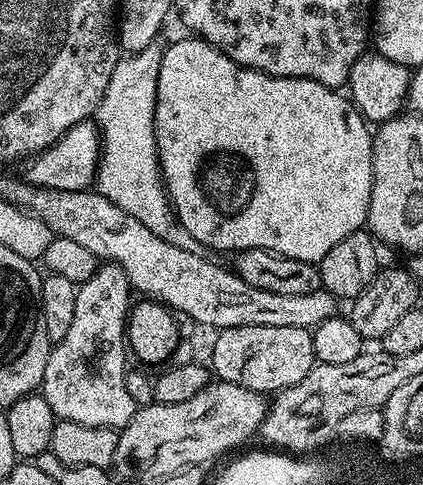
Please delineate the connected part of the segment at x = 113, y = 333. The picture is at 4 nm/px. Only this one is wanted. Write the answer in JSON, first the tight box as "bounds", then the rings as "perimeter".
{"bounds":[42,264,138,428],"perimeter":[[[115,264],[97,265],[94,276],[90,276],[90,280],[79,283],[74,300],[74,320],[63,340],[49,349],[46,360],[42,393],[46,404],[50,404],[57,419],[87,426],[122,428],[136,415],[138,407],[126,390],[128,370],[124,366],[126,327],[130,309],[128,297],[133,297],[133,294],[132,287],[128,285],[126,272],[122,272],[122,268]]]}

